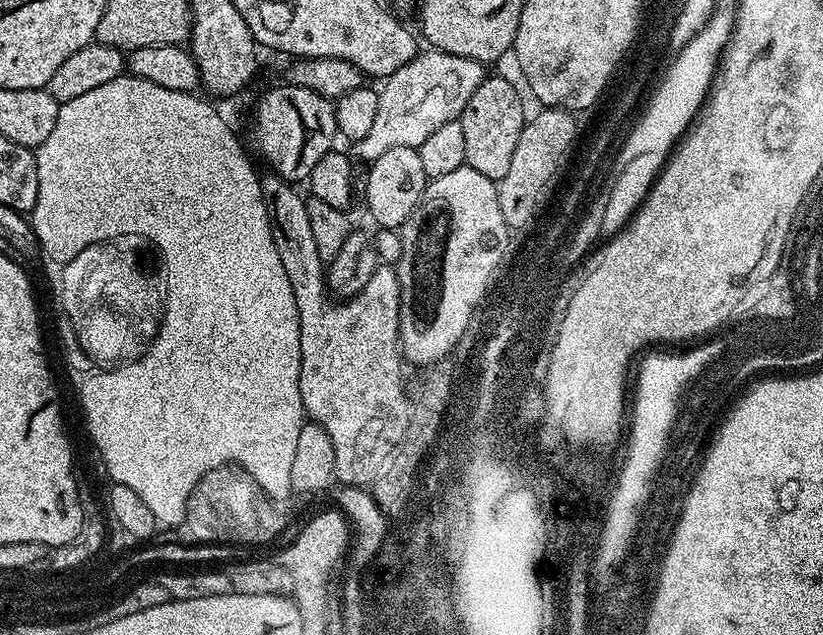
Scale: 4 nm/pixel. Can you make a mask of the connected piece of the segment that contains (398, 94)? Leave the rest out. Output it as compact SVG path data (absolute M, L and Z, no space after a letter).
M435 50L421 51L413 60L406 62L394 74L390 74L379 85L378 111L366 138L355 141L355 159L371 162L382 158L386 150L394 146L420 149L422 142L451 120L459 120L466 102L486 79L485 65L470 58L458 58L454 54Z

